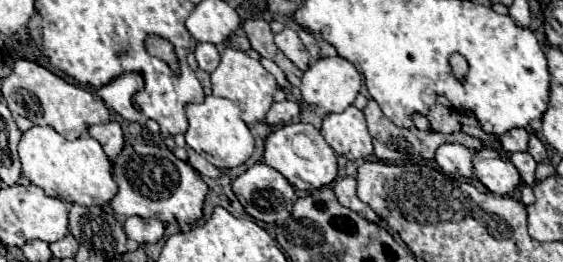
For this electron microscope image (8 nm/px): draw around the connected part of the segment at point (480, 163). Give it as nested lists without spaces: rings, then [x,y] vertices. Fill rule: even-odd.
[[[482,147],[472,155],[474,165],[474,177],[488,187],[490,193],[496,195],[508,195],[520,185],[520,175],[512,161],[504,155],[498,155],[498,151]]]

